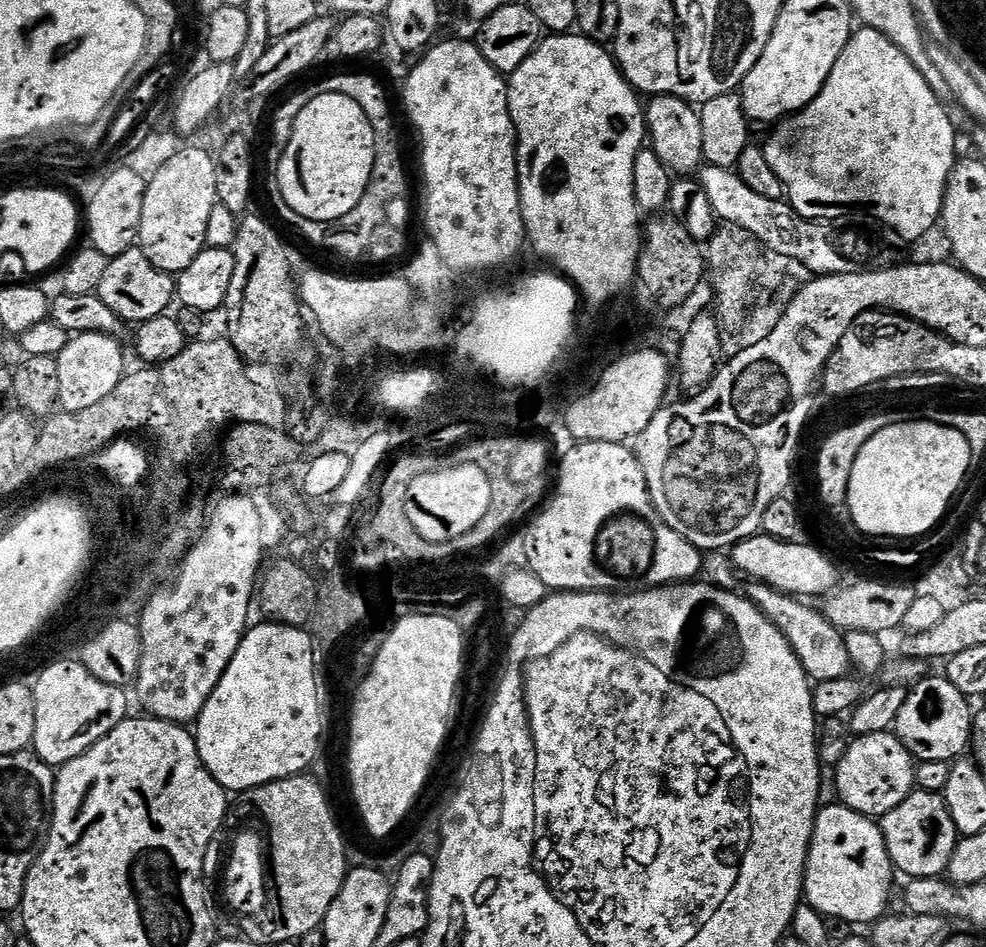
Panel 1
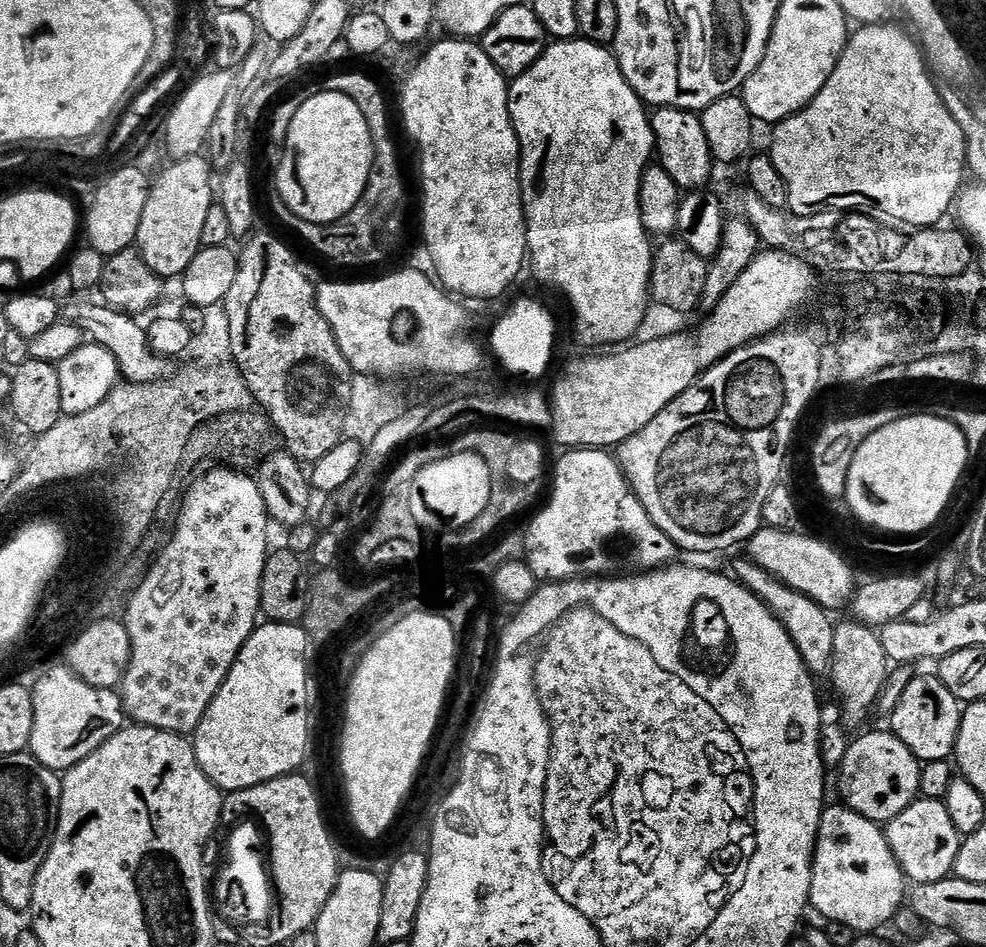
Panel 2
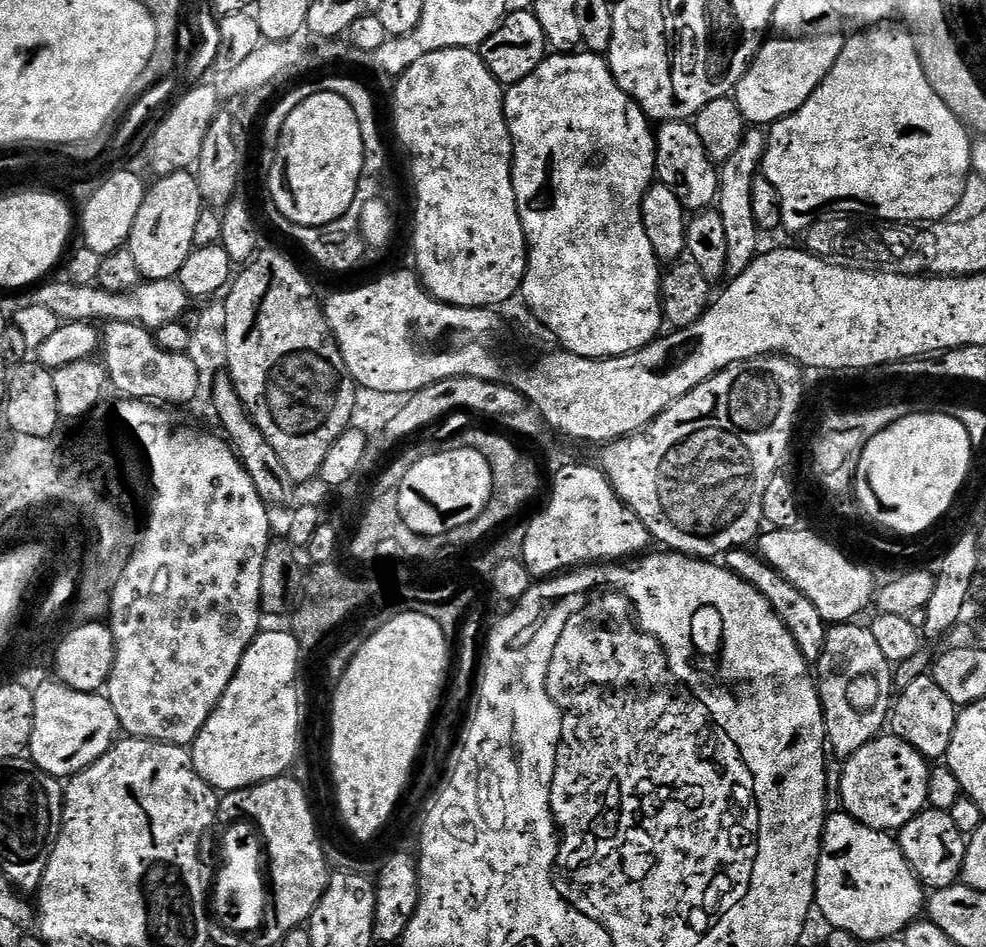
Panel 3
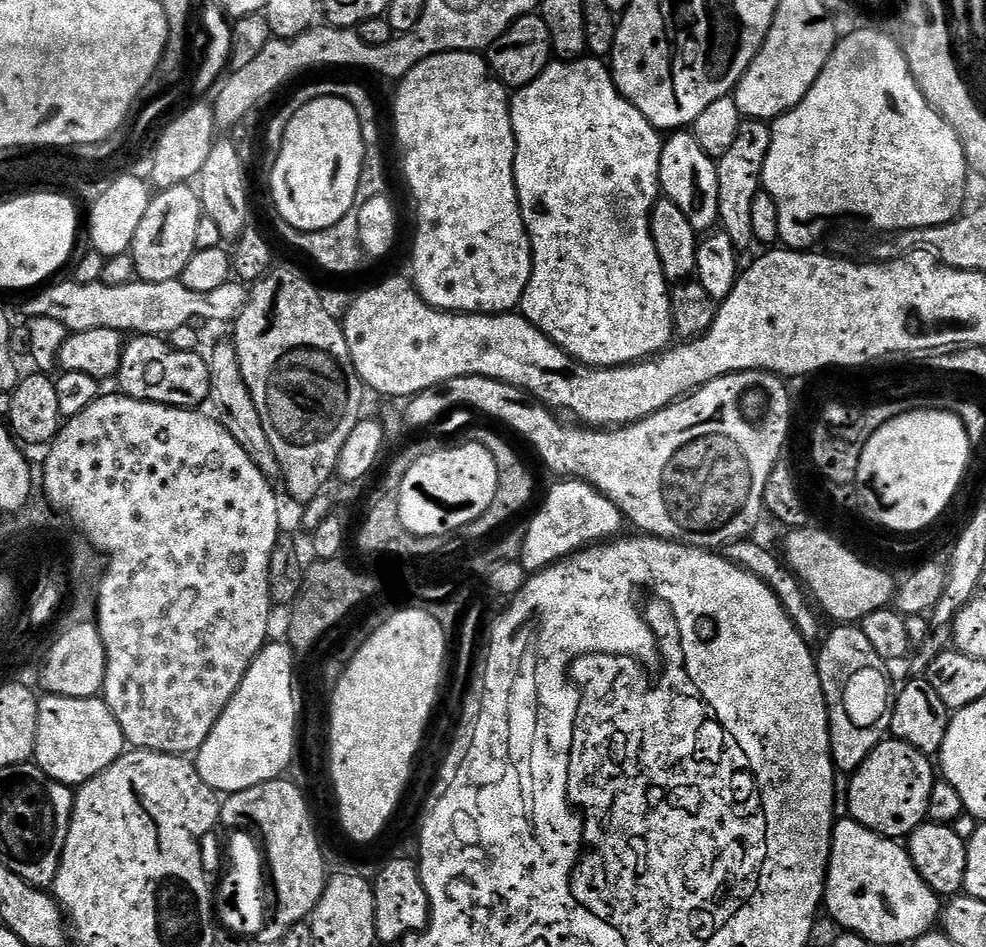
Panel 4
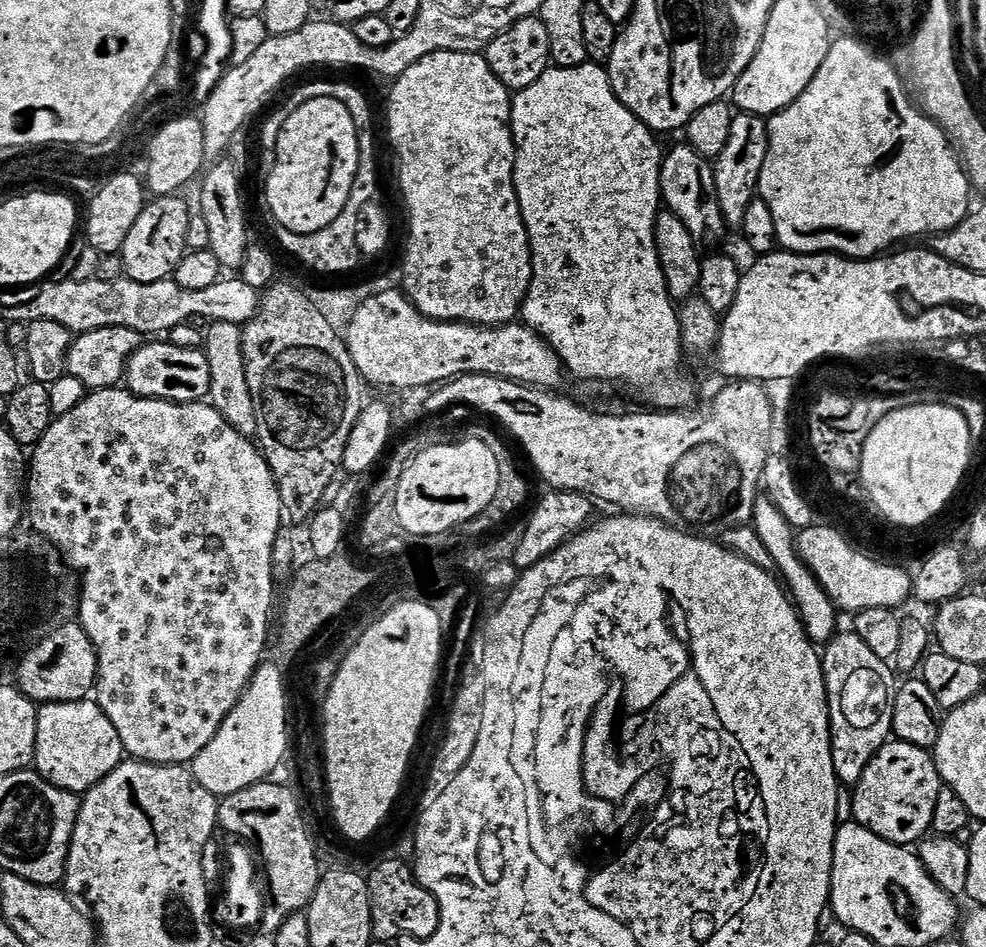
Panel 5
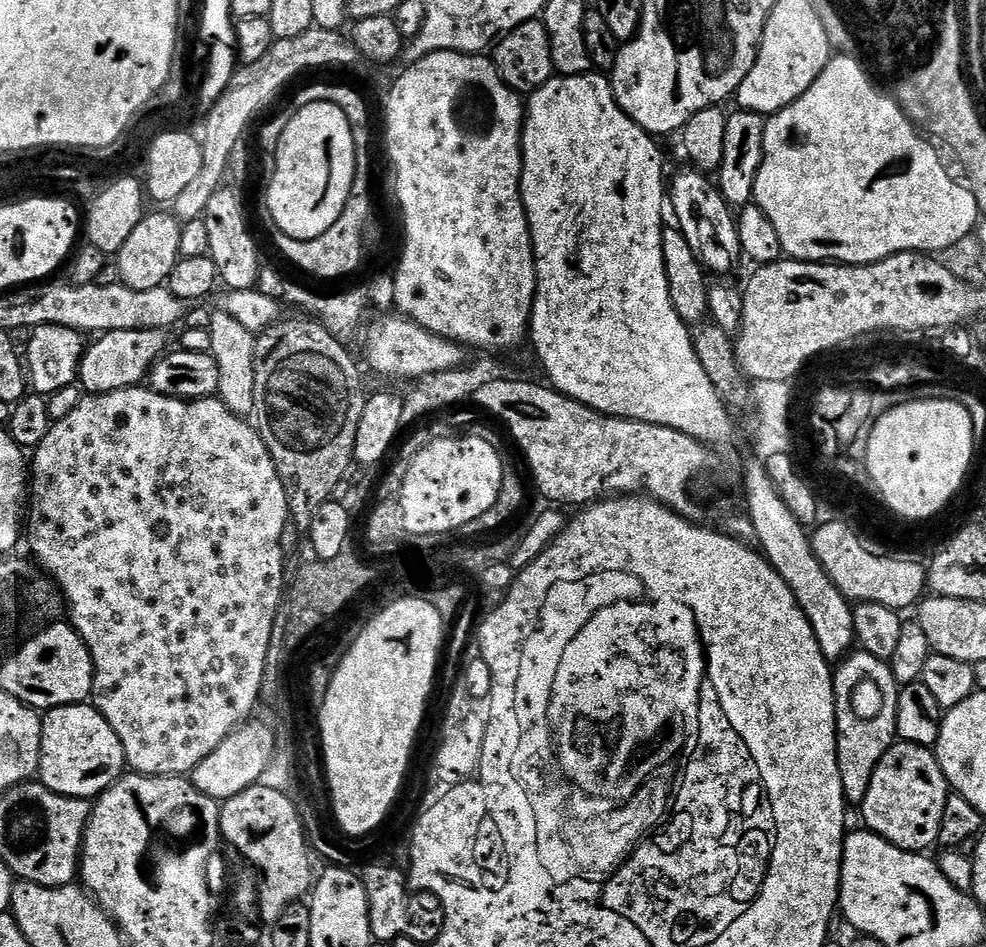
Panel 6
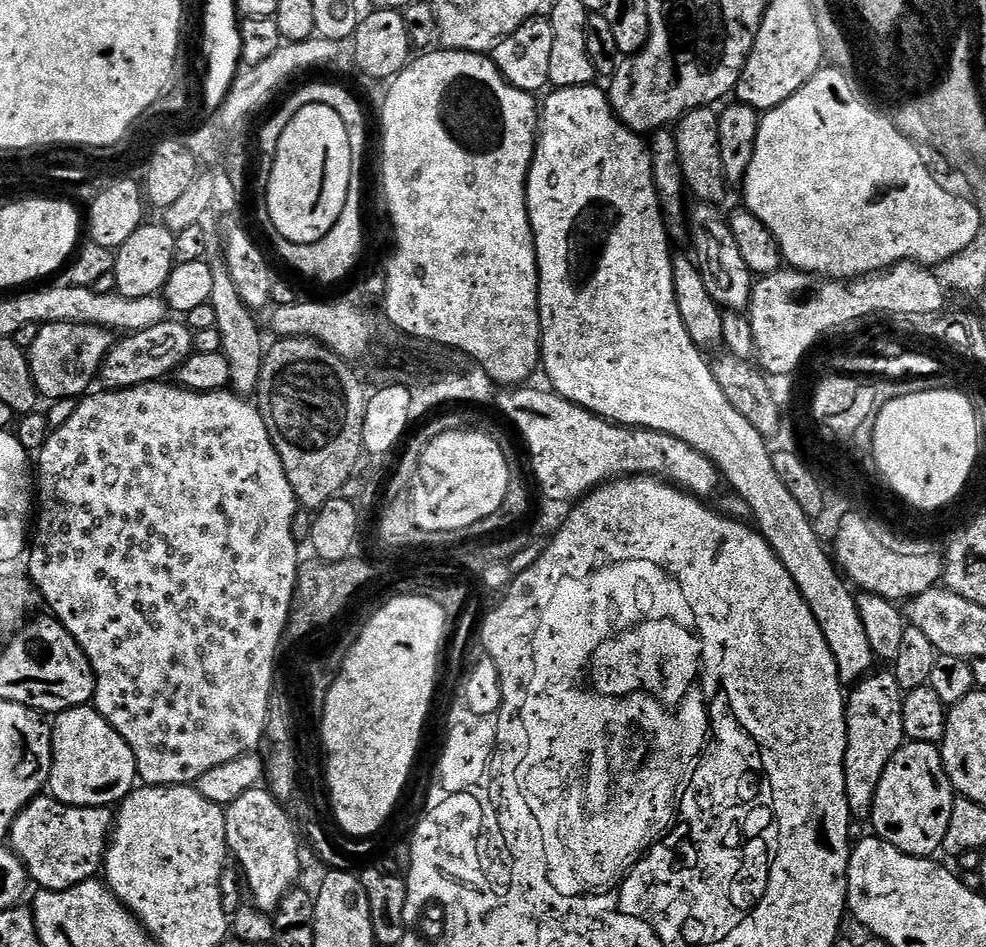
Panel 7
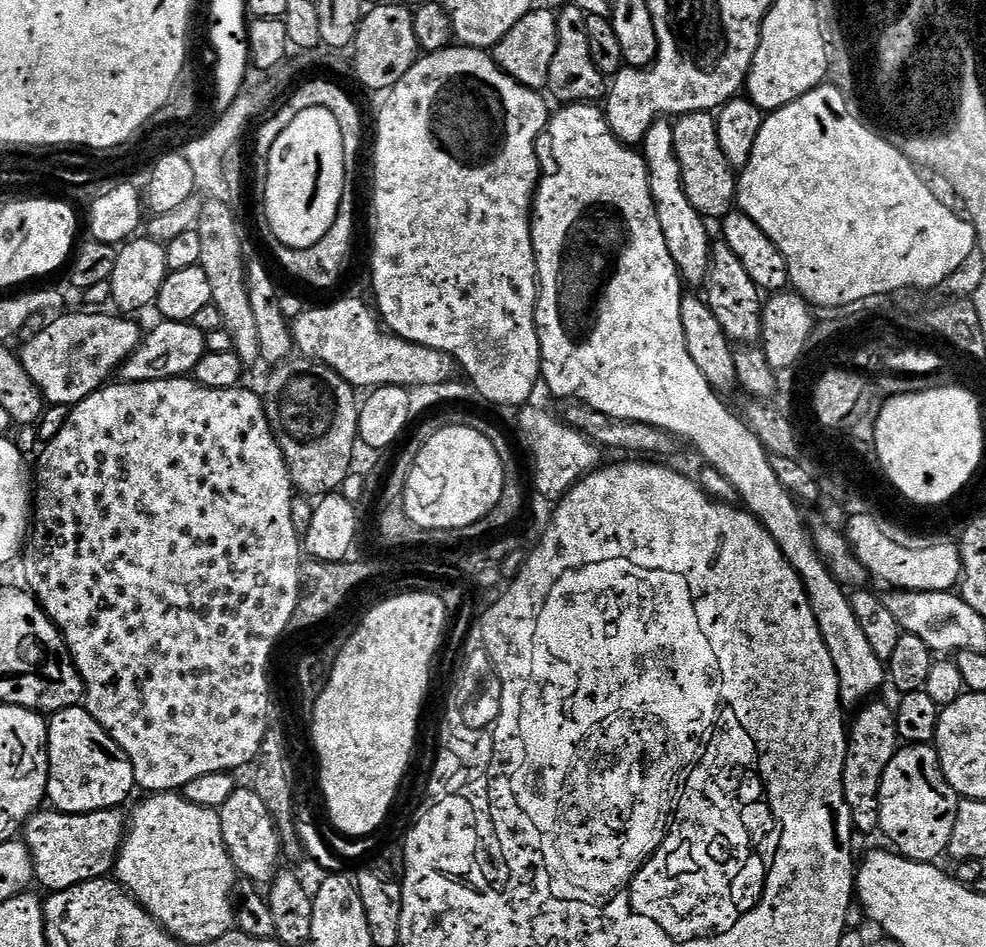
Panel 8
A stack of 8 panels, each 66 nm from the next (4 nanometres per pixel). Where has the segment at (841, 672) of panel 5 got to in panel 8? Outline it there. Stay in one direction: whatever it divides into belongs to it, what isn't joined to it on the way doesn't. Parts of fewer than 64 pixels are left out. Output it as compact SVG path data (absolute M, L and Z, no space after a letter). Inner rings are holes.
M884 704L865 705L866 707L849 729L846 765L843 766L843 792L847 808L851 812L853 829L860 835L870 834L879 829L880 786L882 774L891 758L900 747L896 717L893 709Z

